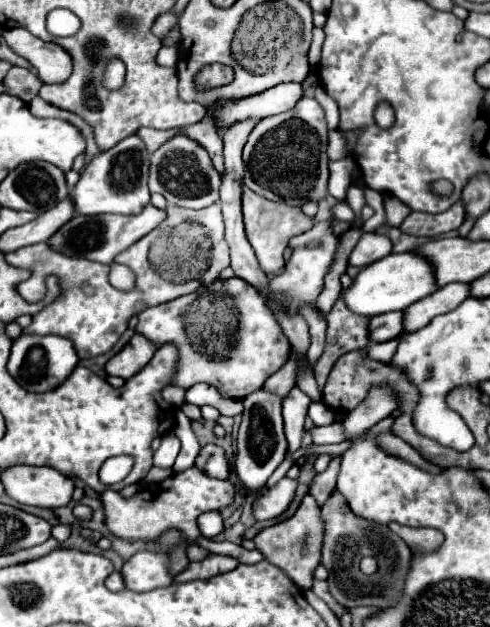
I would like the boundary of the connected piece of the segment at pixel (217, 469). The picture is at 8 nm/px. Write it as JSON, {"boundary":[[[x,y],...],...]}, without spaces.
{"boundary":[[[217,444],[203,446],[203,450],[199,454],[199,460],[195,460],[195,466],[205,470],[213,478],[221,478],[221,480],[229,478],[229,462],[225,458],[223,448],[217,446]]]}

